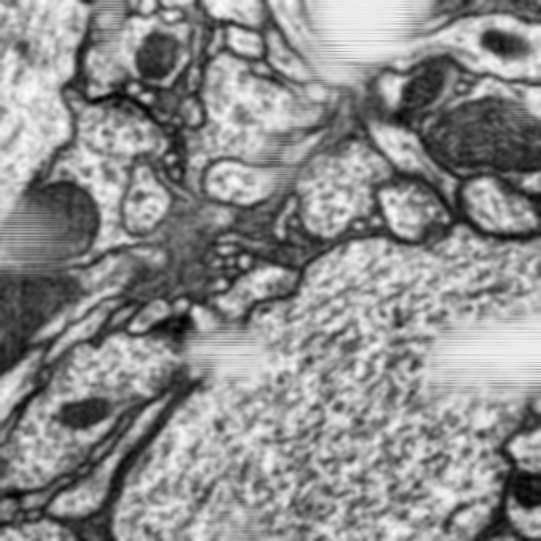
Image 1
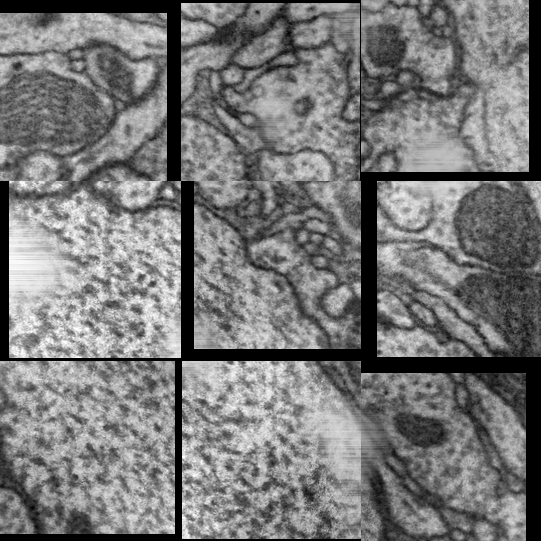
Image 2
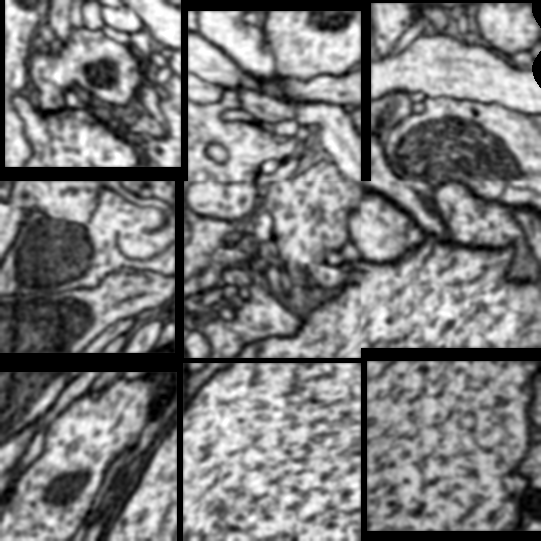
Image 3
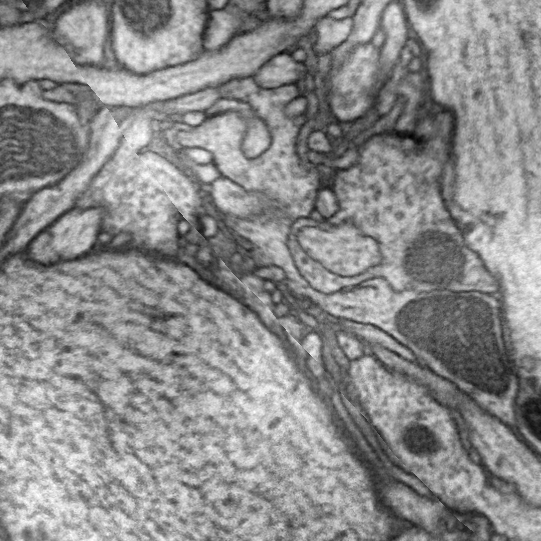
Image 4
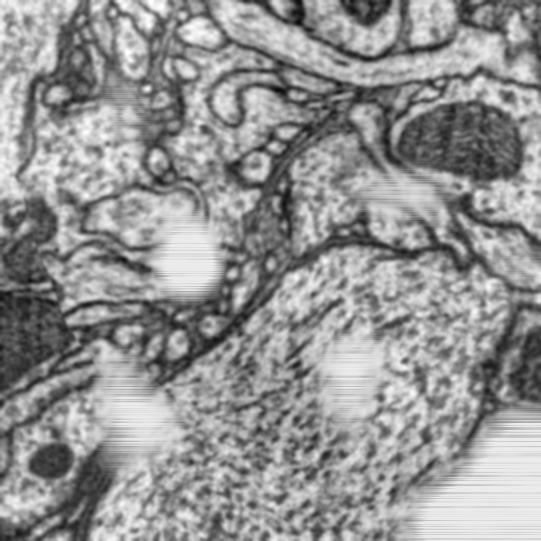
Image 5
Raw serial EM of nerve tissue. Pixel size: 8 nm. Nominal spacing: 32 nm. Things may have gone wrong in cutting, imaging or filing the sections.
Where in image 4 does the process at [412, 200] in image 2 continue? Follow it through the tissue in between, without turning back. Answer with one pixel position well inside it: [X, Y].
[345, 252]

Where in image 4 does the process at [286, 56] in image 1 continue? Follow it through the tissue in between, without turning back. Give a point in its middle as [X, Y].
[203, 99]

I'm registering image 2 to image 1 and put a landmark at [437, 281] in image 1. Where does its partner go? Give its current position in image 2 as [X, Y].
[102, 244]

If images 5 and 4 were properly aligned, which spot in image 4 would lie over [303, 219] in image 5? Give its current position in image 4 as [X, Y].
[162, 223]

